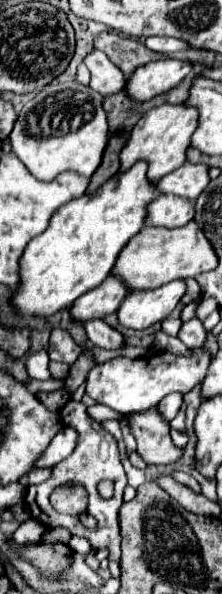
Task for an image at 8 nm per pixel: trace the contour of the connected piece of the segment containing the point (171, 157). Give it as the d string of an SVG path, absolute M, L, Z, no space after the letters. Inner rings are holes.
M162 104L148 110L138 124L132 128L128 142L120 154L120 170L128 170L134 162L146 160L150 164L148 178L158 182L162 176L170 174L172 170L180 168L186 162L186 148L190 146L190 138L198 126L198 110L186 104Z

